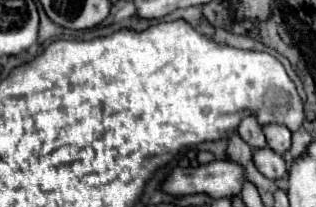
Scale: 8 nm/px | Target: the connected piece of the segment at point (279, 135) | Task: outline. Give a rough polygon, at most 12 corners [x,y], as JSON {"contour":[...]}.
{"contour":[[265,125],[267,145],[283,155],[291,147],[285,125]]}

